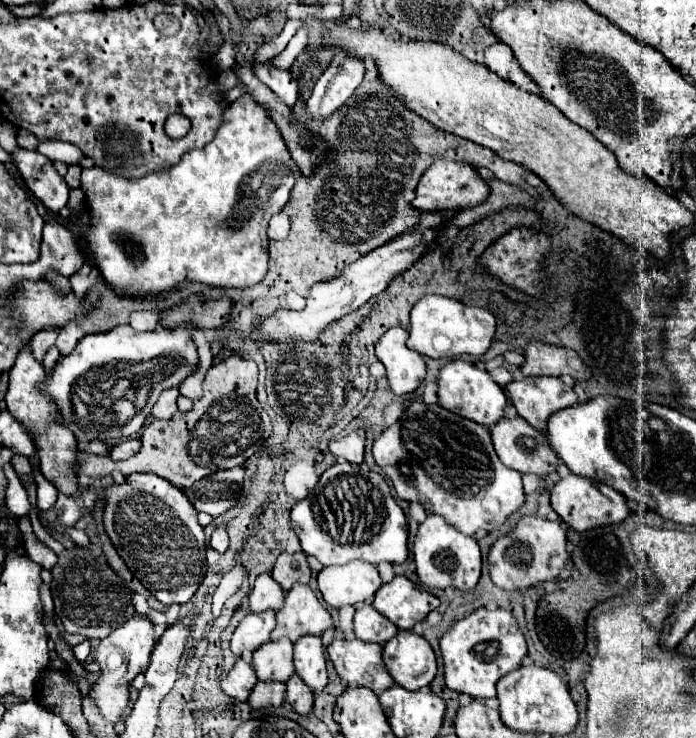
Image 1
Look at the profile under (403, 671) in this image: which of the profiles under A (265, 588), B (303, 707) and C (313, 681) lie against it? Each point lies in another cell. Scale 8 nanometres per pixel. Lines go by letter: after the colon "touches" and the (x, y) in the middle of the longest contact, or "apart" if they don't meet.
A: apart
B: apart
C: apart

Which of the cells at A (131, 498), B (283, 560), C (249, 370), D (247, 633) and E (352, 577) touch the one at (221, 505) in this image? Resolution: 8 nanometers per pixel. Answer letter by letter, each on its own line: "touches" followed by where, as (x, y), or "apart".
A: touches (189, 500)
B: apart
C: touches (210, 474)
D: apart
E: apart

